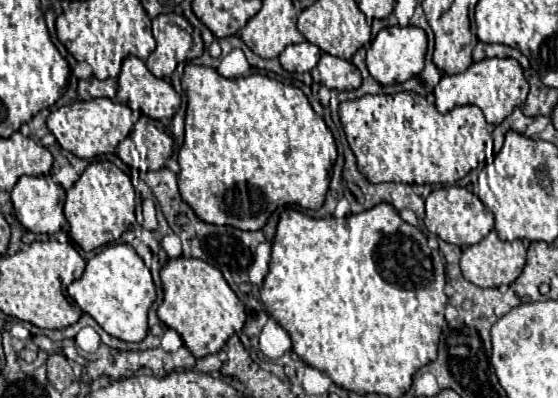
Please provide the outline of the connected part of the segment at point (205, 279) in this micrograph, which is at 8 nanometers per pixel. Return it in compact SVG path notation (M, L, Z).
M180 256L164 264L164 268L160 270L160 278L164 300L158 308L158 318L182 336L186 348L196 358L218 352L234 332L242 330L246 322L244 304L228 286L220 270L216 270L212 264L198 258Z

